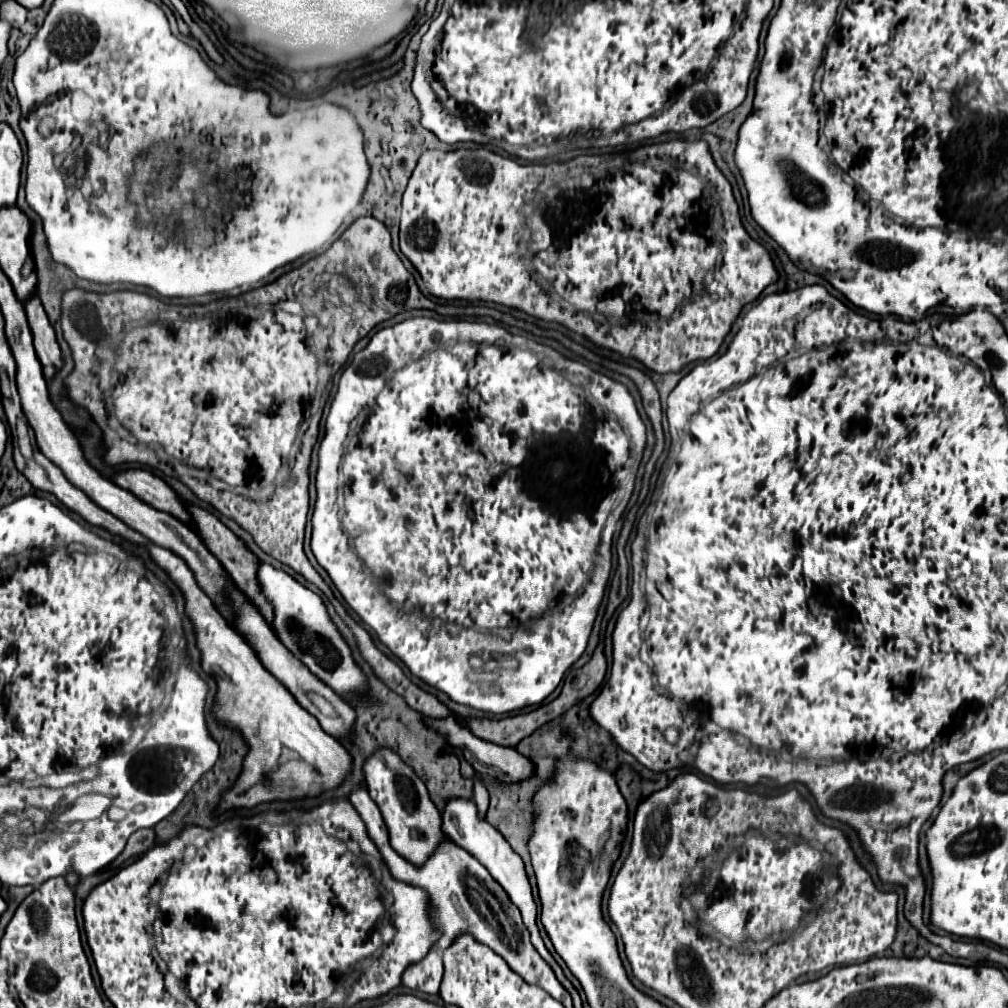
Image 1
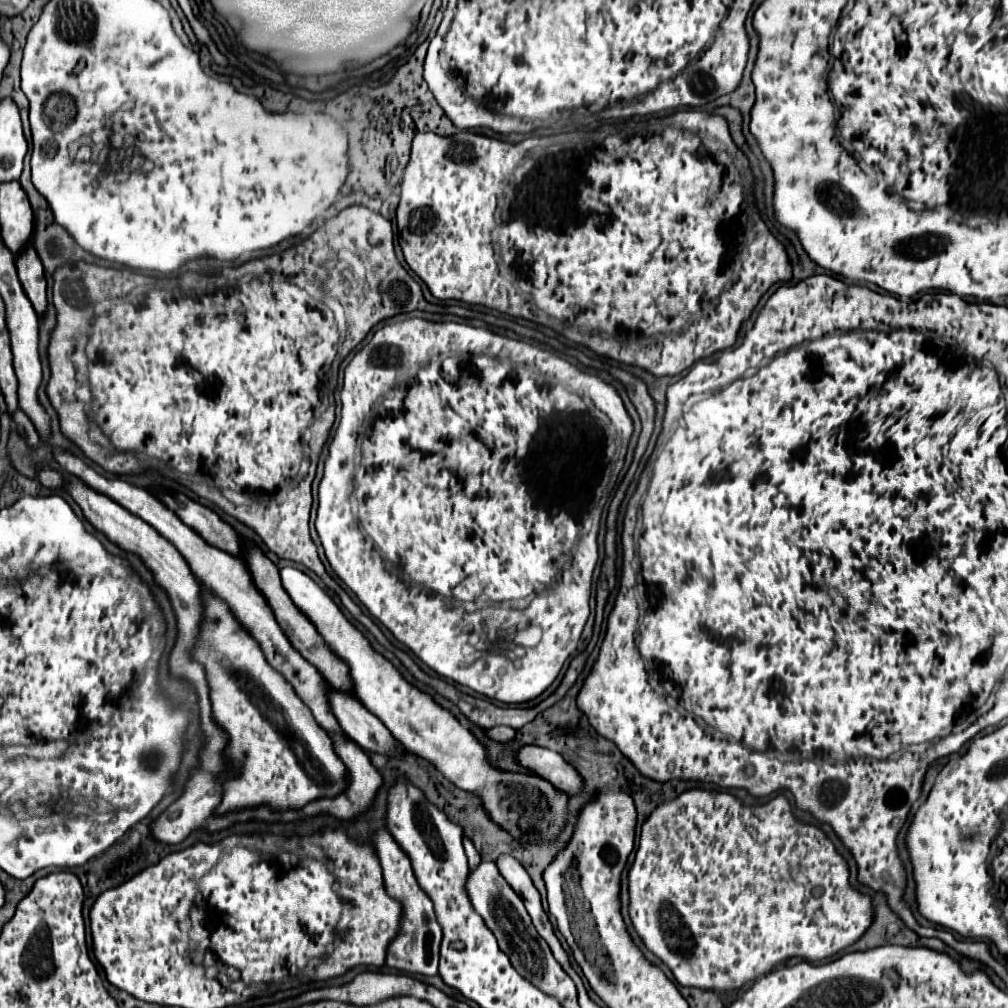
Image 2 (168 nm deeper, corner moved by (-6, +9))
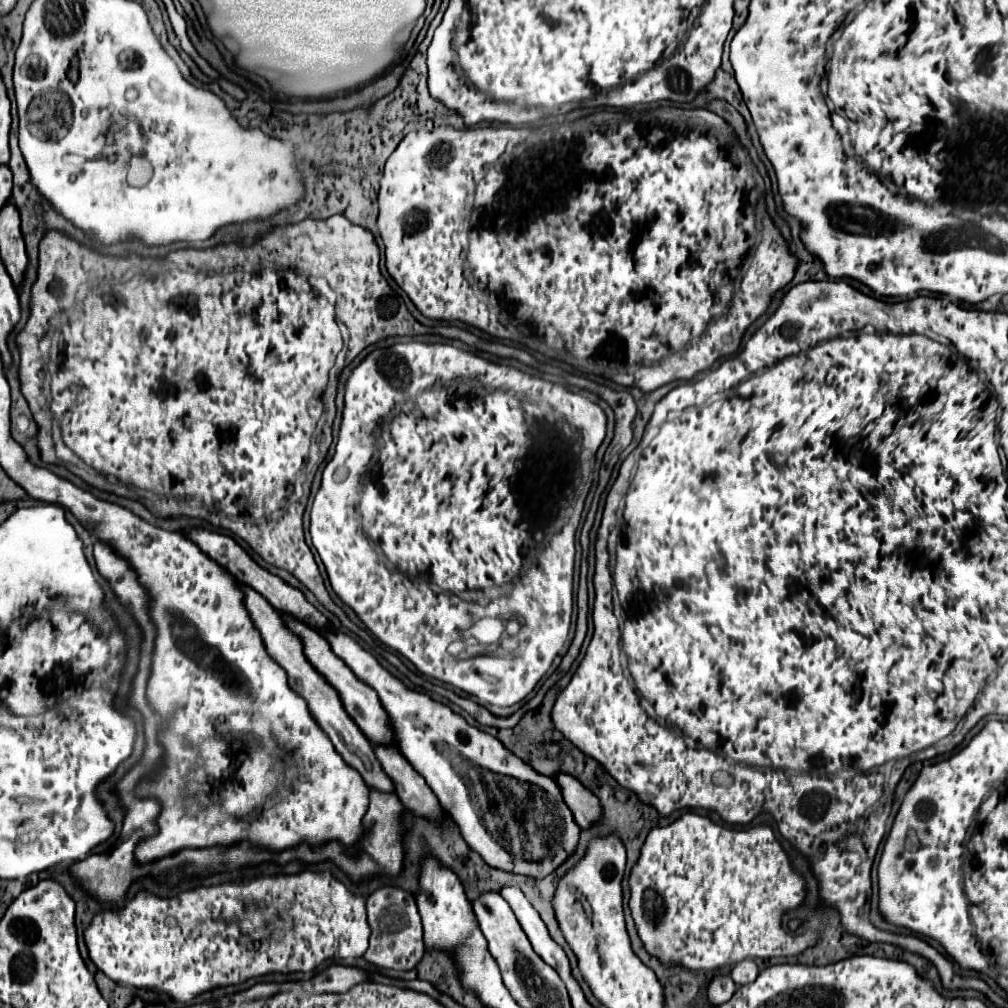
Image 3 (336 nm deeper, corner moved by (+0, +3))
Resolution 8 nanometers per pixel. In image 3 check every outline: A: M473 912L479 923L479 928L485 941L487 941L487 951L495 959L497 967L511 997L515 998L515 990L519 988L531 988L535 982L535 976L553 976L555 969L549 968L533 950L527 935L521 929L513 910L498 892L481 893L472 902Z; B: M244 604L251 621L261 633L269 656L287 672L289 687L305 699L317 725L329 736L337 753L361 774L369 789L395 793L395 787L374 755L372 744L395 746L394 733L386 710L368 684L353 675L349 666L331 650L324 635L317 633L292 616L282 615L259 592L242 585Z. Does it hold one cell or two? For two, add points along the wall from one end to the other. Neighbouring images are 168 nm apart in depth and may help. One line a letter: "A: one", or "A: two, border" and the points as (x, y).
A: one
B: two, border (283, 615), (286, 625), (302, 642), (306, 659), (338, 693), (348, 715), (372, 743)

